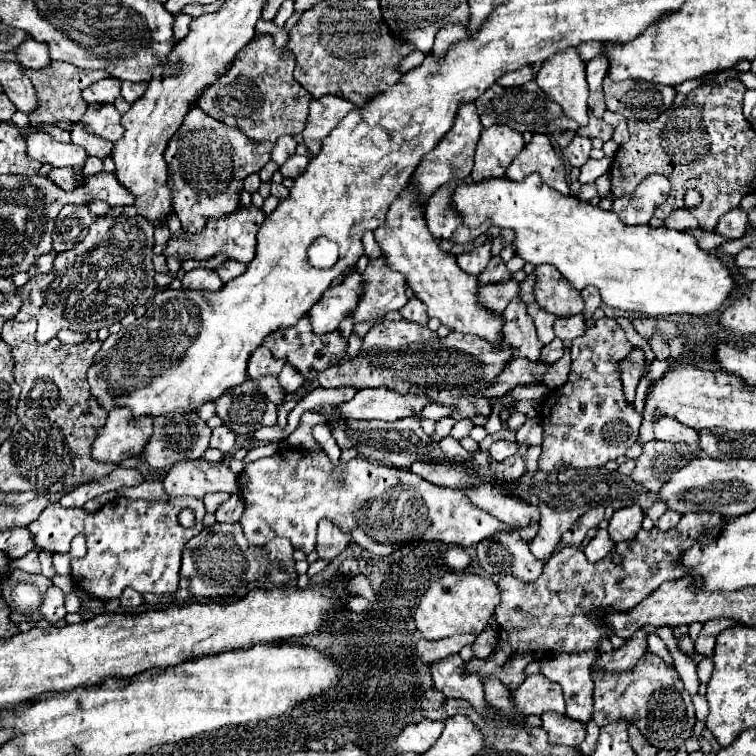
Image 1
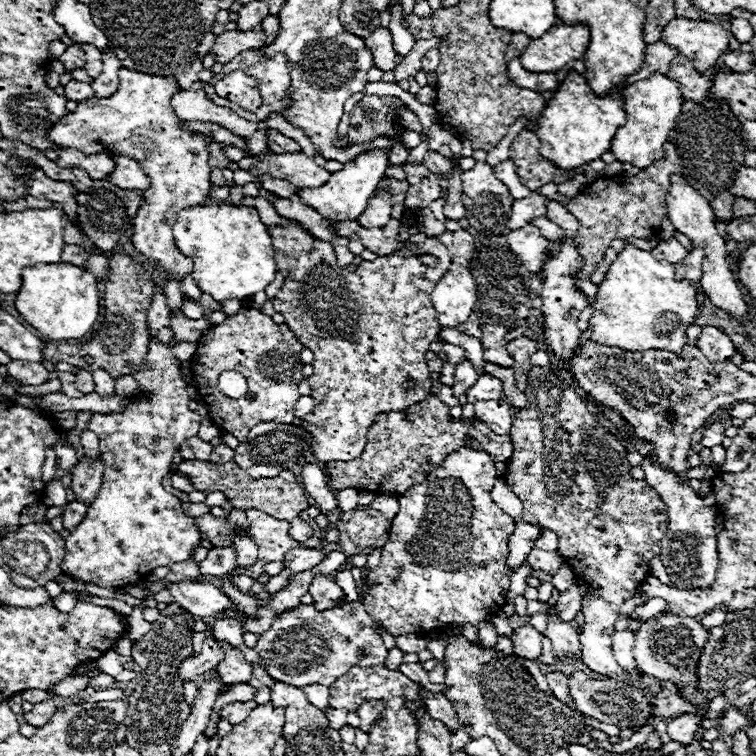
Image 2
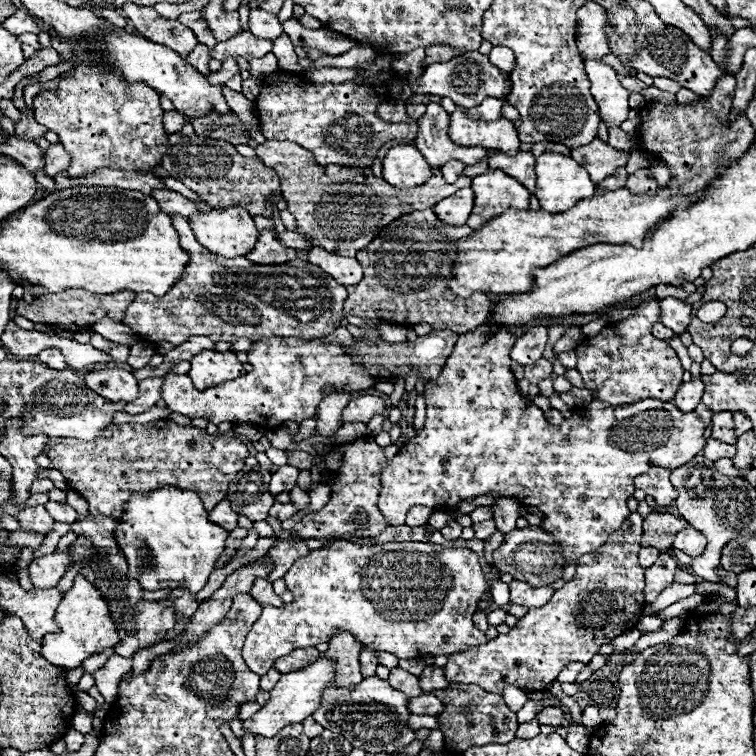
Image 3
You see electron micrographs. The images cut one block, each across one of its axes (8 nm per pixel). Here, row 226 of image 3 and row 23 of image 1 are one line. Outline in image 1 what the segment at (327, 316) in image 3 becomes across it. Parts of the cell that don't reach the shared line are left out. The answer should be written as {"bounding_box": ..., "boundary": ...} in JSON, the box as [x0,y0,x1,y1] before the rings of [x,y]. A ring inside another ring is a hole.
{"bounding_box":[174,14,192,40],"boundary":[[[188,14],[176,16],[176,22],[174,22],[174,38],[176,38],[176,40],[182,40],[182,38],[188,34],[190,22],[192,22],[192,16],[188,16]]]}

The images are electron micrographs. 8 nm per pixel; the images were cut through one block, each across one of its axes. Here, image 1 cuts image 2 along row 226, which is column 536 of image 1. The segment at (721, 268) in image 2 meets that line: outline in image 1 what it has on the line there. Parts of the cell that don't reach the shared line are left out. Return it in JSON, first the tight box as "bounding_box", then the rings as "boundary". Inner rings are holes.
{"bounding_box":[512,674,564,716],"boundary":[[[542,674],[528,676],[514,692],[512,706],[522,716],[542,716],[544,712],[564,714],[564,696],[562,688],[556,682],[550,682]]]}

